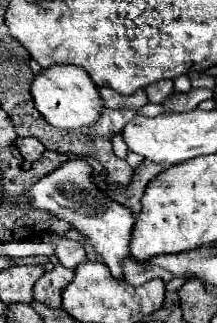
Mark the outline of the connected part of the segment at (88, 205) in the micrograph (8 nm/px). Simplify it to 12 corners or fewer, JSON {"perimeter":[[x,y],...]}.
{"perimeter":[[83,160],[27,190],[33,208],[71,222],[123,278],[135,224]]}

